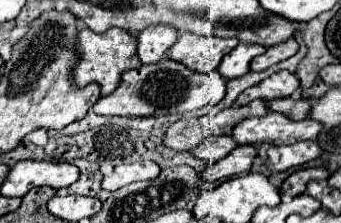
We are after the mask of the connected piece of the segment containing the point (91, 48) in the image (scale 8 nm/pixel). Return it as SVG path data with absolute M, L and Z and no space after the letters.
M88 28L80 30L76 38L76 54L78 60L72 68L72 82L80 88L96 82L102 90L102 96L108 96L112 94L112 90L116 90L116 82L120 80L122 72L140 66L140 60L136 58L136 38L132 38L126 30L120 28L110 28L102 34L96 34Z

